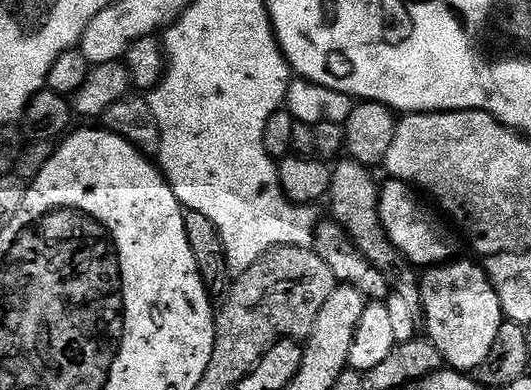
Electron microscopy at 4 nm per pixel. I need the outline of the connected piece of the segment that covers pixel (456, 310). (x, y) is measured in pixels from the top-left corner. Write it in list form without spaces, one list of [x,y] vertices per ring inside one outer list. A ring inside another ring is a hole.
[[[459,259],[428,268],[420,276],[423,329],[452,370],[473,373],[487,361],[506,317],[484,266]]]

